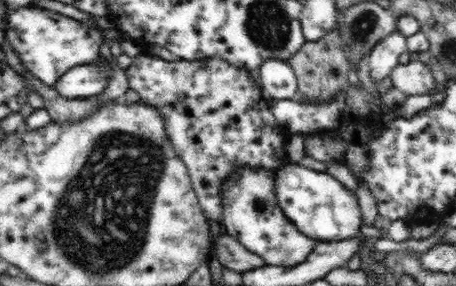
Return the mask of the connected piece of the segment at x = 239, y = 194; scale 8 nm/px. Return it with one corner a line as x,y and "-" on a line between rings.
240,168
239,172
230,172
221,187
222,219
219,224
224,225
226,234
237,239
248,251
260,255
265,265
292,268
304,262
316,245
316,240
304,235
276,202
274,196
274,172
260,168

